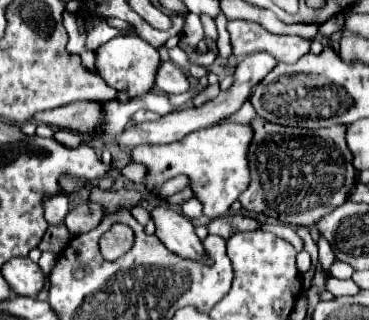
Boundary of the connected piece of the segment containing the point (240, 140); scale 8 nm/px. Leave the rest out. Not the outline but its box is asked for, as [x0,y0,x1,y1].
[131,125,253,219]

